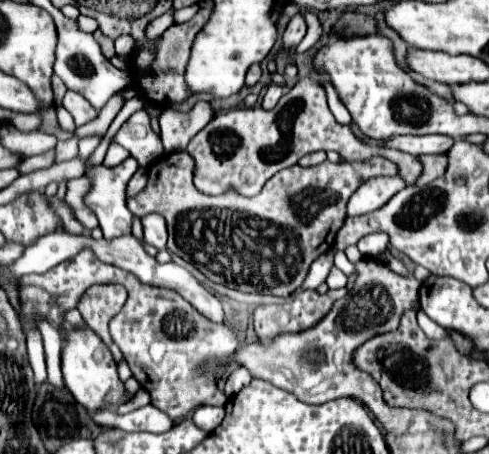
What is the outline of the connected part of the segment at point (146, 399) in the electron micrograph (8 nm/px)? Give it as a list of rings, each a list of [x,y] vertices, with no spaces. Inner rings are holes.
[[[144,388],[140,389],[131,401],[117,409],[118,414],[125,414],[151,403],[150,394]]]

